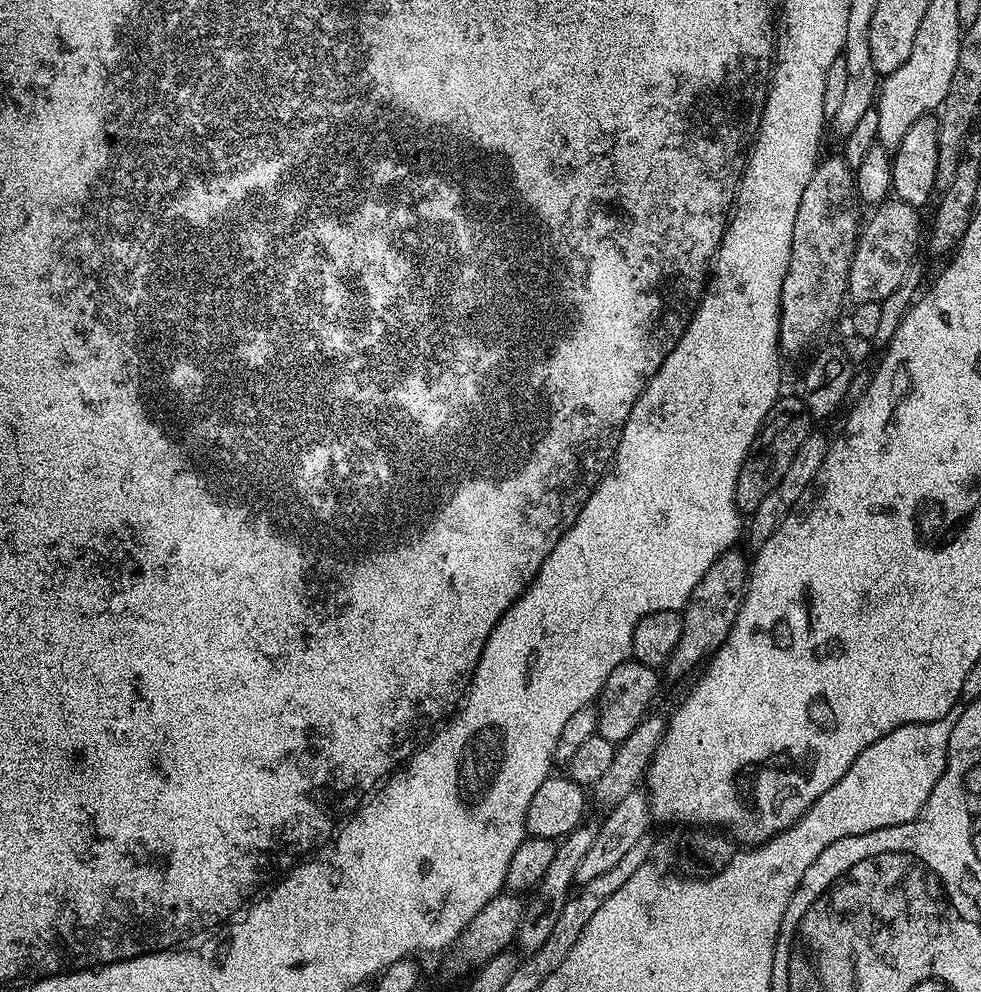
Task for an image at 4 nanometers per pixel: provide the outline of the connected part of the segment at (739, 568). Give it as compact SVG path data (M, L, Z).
M729 550L717 560L716 564L698 582L687 606L682 610L683 630L678 646L664 667L664 676L676 682L688 675L700 662L705 661L728 637L737 618L744 593L747 591L750 566L747 559L737 550Z

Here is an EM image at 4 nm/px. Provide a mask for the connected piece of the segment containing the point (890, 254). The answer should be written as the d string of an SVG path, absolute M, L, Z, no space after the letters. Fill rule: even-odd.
M889 198L873 212L876 213L869 220L867 217L860 229L854 258L850 262L848 296L854 298L856 304L879 304L893 294L913 267L912 259L915 258L916 251L922 248L921 213L914 206Z

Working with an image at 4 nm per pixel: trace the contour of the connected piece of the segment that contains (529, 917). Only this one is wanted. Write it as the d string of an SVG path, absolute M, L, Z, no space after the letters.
M583 822L557 843L554 859L550 862L550 867L546 869L542 882L531 893L530 899L532 901L529 899L525 903L522 922L518 926L514 944L525 957L541 949L543 944L546 943L546 938L553 933L558 914L573 891L574 877L578 874L578 865L582 862L582 857L589 852L590 846L593 845L594 838L599 830L599 823L593 822L593 824L589 824L589 822Z

